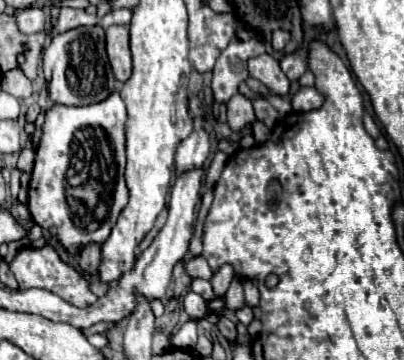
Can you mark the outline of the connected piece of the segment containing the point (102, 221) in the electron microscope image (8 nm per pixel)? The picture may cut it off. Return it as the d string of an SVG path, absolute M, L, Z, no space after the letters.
M111 93L105 101L85 105L85 107L67 107L67 105L53 105L45 113L43 137L35 151L35 167L31 171L29 181L29 213L33 221L47 229L59 243L65 247L67 253L75 255L89 243L105 243L121 209L127 205L129 191L125 185L125 103L119 93Z

